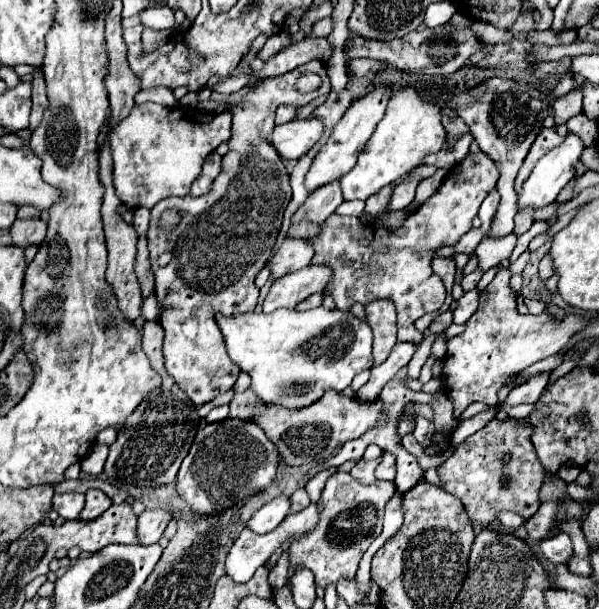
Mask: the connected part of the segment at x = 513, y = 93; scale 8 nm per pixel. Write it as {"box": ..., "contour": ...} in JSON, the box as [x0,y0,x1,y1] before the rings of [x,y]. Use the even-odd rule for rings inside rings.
{"box":[447,77,549,237],"contour":[[[493,77],[475,89],[469,89],[451,97],[447,105],[457,109],[459,117],[465,119],[465,123],[469,125],[469,131],[479,143],[479,149],[485,151],[491,159],[497,159],[499,173],[501,173],[497,183],[497,191],[501,195],[501,207],[497,209],[489,235],[493,237],[507,235],[513,231],[513,217],[517,213],[517,193],[513,189],[513,181],[517,177],[519,167],[523,165],[523,159],[527,157],[531,143],[535,141],[537,133],[543,129],[541,123],[549,115],[549,97],[537,91],[535,87],[527,85],[525,81]]]}

